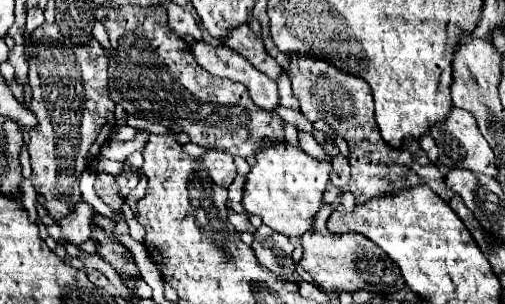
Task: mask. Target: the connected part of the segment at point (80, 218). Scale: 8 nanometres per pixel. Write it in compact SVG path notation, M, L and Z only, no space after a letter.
M80 201L76 205L76 209L60 221L60 229L62 235L58 239L60 245L72 243L72 245L82 245L90 239L90 217L92 217L94 209L92 205L88 205L86 201Z

